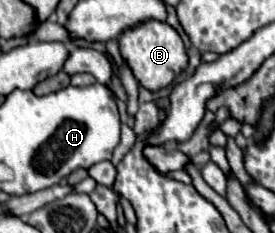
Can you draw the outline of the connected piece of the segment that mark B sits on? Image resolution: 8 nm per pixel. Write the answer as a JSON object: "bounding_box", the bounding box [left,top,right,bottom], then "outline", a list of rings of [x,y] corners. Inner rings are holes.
{"bounding_box":[118,20,188,92],"outline":[[[158,20],[140,22],[120,34],[118,46],[120,46],[120,54],[126,62],[126,66],[132,70],[134,78],[140,82],[140,86],[144,86],[150,92],[156,92],[156,90],[168,86],[178,76],[178,72],[182,72],[188,66],[188,56],[186,56],[182,40],[180,40],[178,32],[172,26],[168,26],[166,22],[158,22]]]}

